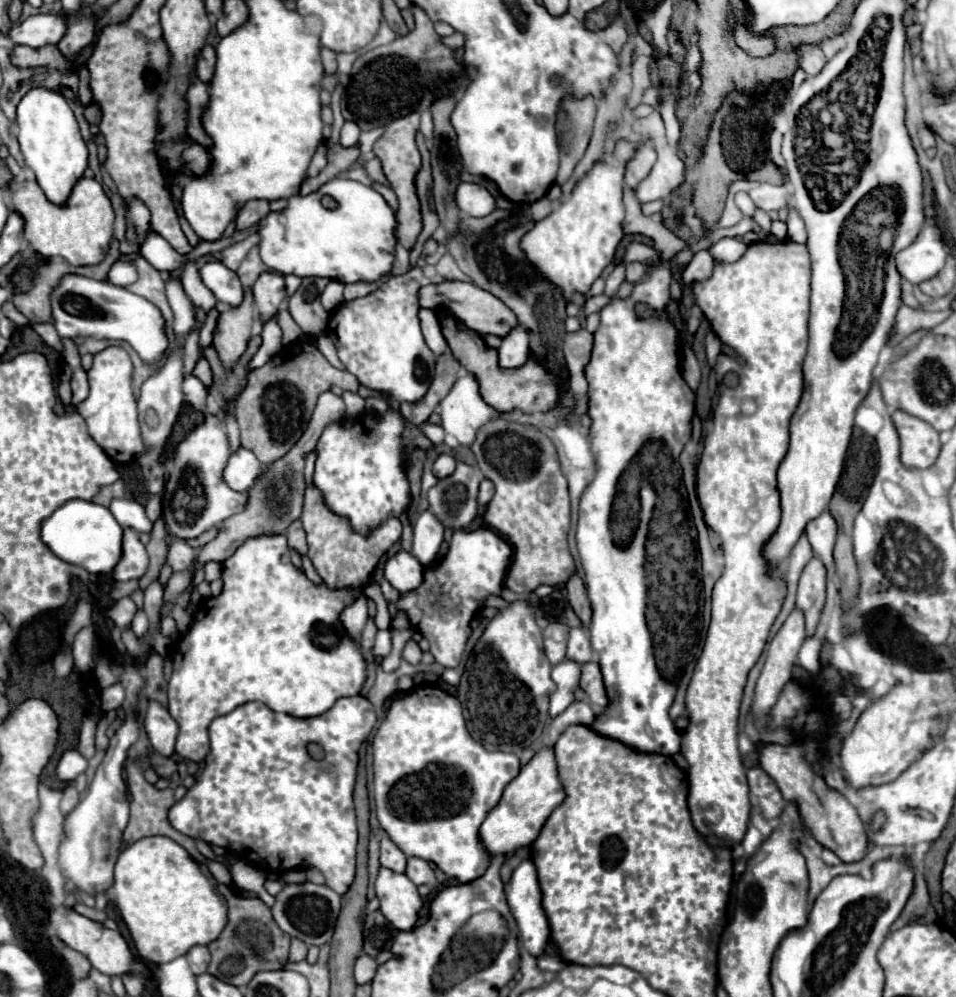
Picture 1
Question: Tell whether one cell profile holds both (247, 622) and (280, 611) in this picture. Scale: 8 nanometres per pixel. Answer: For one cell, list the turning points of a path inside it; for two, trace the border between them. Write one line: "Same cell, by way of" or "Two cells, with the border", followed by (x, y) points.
Same cell, by way of (281, 615)

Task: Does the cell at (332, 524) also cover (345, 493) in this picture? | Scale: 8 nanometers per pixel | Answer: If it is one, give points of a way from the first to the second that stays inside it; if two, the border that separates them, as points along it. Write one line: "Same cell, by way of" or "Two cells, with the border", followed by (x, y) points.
Two cells, with the border (313, 482), (323, 494), (327, 507), (333, 513), (349, 519), (354, 530), (367, 534), (373, 529)

